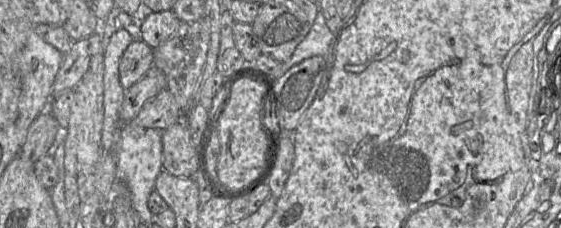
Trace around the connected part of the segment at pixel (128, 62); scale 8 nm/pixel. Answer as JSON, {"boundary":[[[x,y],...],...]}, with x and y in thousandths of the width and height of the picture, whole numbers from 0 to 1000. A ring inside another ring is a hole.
{"boundary":[[[239,171],[221,224],[214,281],[214,364],[225,395],[246,360],[273,289],[275,215],[251,171]]]}

